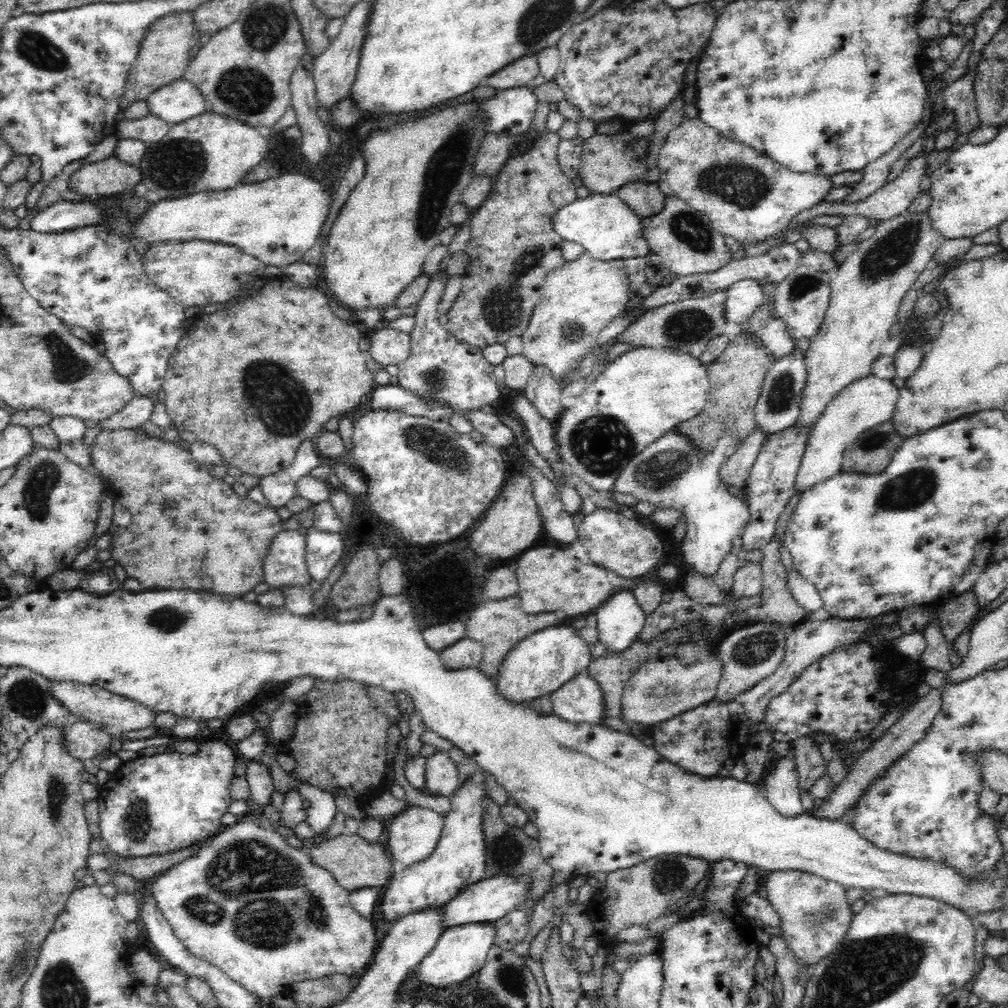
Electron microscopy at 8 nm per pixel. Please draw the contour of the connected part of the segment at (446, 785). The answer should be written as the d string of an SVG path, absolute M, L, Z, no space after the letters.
M444 751L427 758L426 790L429 794L450 796L460 785L455 763Z

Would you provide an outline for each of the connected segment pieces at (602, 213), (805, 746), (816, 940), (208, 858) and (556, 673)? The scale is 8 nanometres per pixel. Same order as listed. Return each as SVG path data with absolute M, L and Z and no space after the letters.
M616 192L610 194L591 194L576 199L568 206L560 208L552 218L554 231L562 241L576 242L591 253L594 258L615 261L625 258L646 258L649 250L644 239L642 219L632 213Z
M811 735L801 736L793 741L800 791L809 792L816 780L827 774L827 762L820 753L819 744L817 744Z
M799 870L771 871L763 881L767 890L767 899L781 918L781 936L788 943L787 947L792 954L799 958L802 966L812 967L838 948L855 915L846 901L847 889L844 886Z
M245 815L243 816L243 819L238 819L237 822L232 826L226 826L224 827L220 833L216 834L216 836L212 837L210 842L208 844L204 844L201 846L200 850L196 852L195 855L190 856L190 858L186 858L184 862L179 862L178 864L175 864L172 866L172 868L169 868L168 870L165 870L163 873L160 873L156 880L154 882L152 881L152 884L150 884L152 888L152 897L156 899L156 905L158 905L158 909L160 909L160 912L162 912L162 915L166 917L166 920L168 921L168 924L173 928L174 934L184 943L184 946L192 953L194 956L197 956L198 958L204 959L205 961L208 961L210 964L213 964L214 966L217 966L217 968L220 968L227 976L230 978L233 982L236 982L240 985L242 985L248 992L251 992L252 994L255 994L256 996L259 996L259 998L262 999L270 999L272 996L278 996L282 994L289 994L290 988L292 984L296 982L302 982L304 980L313 980L313 979L320 979L323 977L330 977L334 974L344 974L348 977L351 977L352 975L360 972L360 970L364 970L365 968L368 968L368 966L373 961L372 958L374 958L374 950L376 950L376 946L378 946L378 938L376 938L376 928L374 927L374 923L372 923L371 920L368 920L367 918L364 918L362 915L358 914L356 910L354 910L354 907L350 904L349 901L349 894L351 891L346 890L345 888L342 888L334 879L332 874L328 872L328 870L324 868L320 868L319 866L316 866L312 861L311 858L308 855L308 852L304 848L295 848L292 846L289 846L285 840L284 837L282 837L278 832L270 829L270 830L264 830L264 828L260 828L257 821L254 820L247 820L245 818Z
M551 626L529 634L506 654L494 678L497 692L515 704L551 695L568 679L586 671L592 661L590 646L580 637L579 630L573 626Z

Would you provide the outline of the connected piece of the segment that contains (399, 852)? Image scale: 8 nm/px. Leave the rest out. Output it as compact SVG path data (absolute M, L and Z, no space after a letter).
M409 805L393 818L387 819L387 828L384 839L394 860L402 862L402 866L410 866L422 862L432 854L438 846L445 824L445 815L431 809Z

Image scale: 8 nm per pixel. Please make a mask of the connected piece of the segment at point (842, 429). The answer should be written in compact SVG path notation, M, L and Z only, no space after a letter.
M870 373L866 378L859 378L843 388L830 402L828 406L820 414L820 418L815 422L809 436L808 446L806 446L802 456L800 468L796 478L796 491L803 493L805 490L812 489L817 483L825 482L828 478L832 478L835 474L842 471L843 452L854 444L854 441L865 430L874 428L892 418L898 402L898 388L893 381L878 378Z

